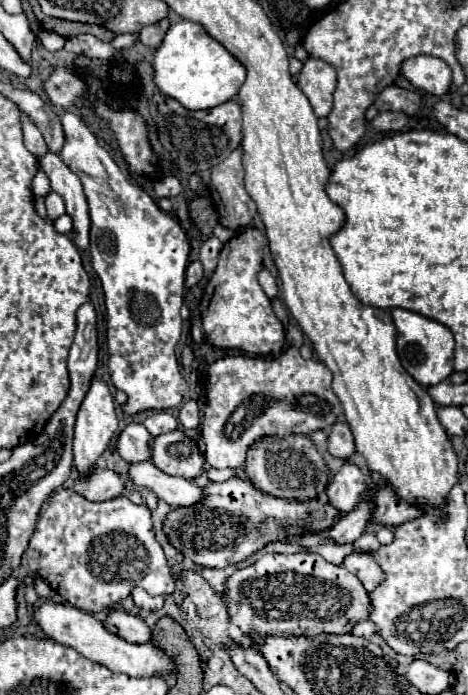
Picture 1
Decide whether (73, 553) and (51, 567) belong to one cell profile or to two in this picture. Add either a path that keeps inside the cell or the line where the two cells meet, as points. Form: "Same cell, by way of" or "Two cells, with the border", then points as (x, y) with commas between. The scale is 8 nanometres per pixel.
Same cell, by way of (62, 565)

